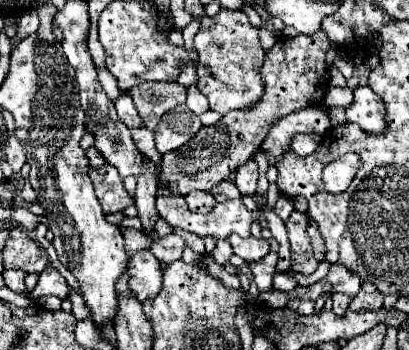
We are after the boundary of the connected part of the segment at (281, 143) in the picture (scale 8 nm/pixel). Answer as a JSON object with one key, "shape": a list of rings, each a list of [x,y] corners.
{"shape":[[[306,107],[302,111],[294,111],[274,123],[270,133],[260,145],[260,151],[266,153],[270,165],[278,165],[282,157],[290,151],[290,141],[298,133],[316,133],[324,135],[330,129],[328,113],[320,107]]]}

